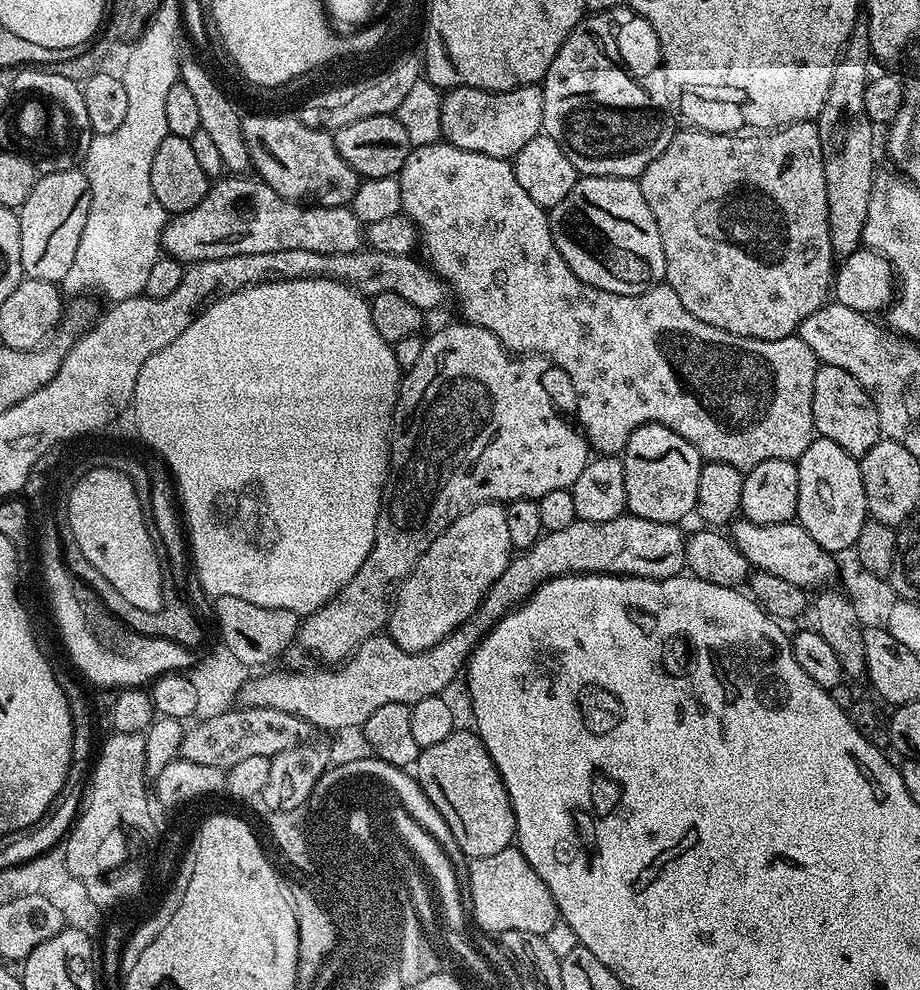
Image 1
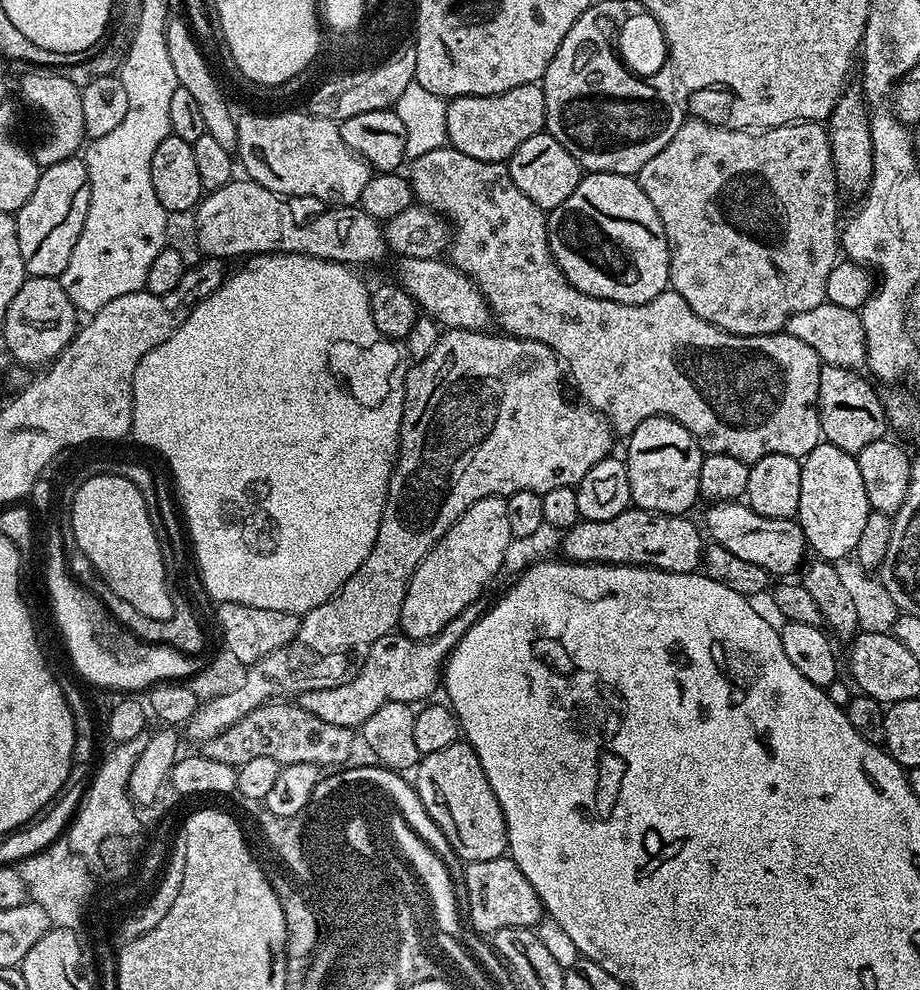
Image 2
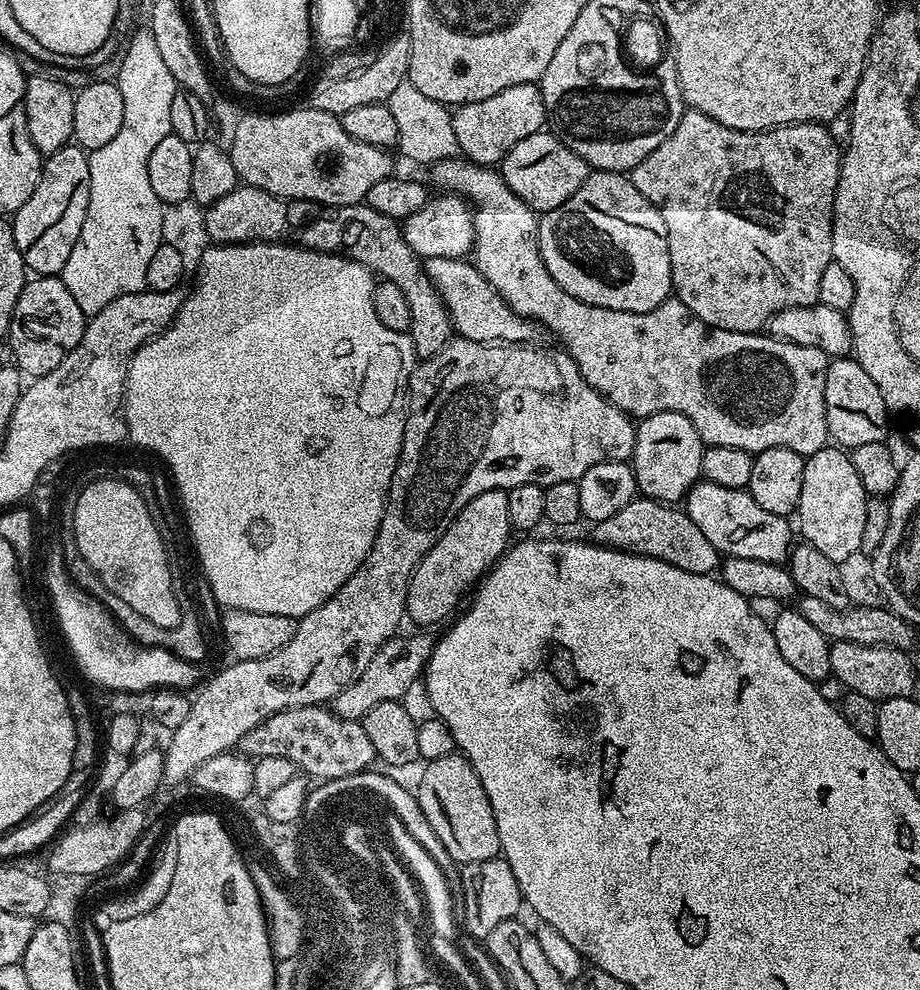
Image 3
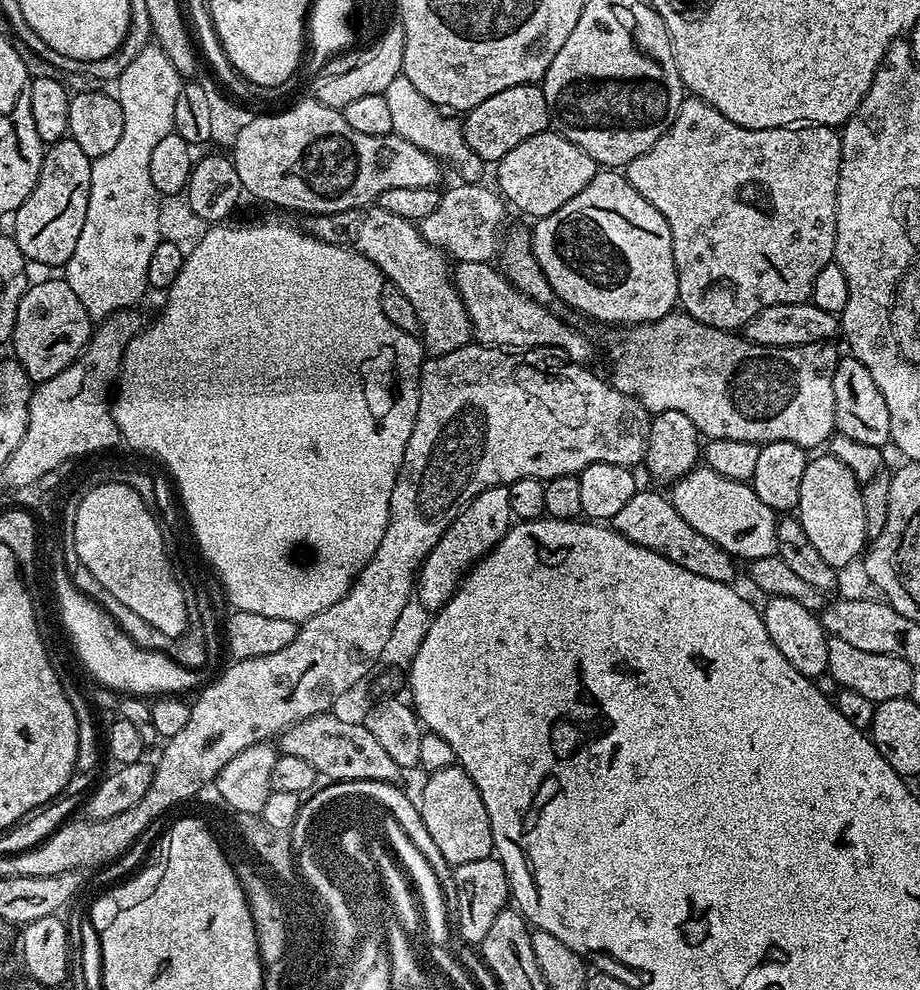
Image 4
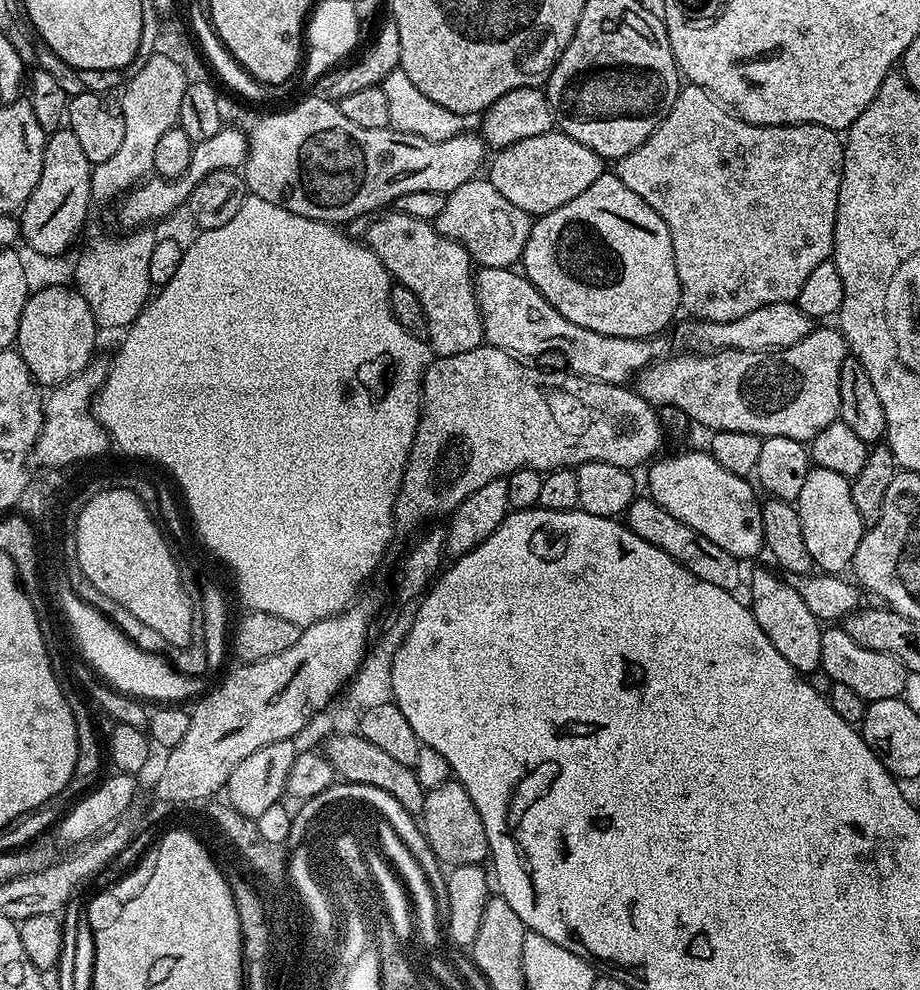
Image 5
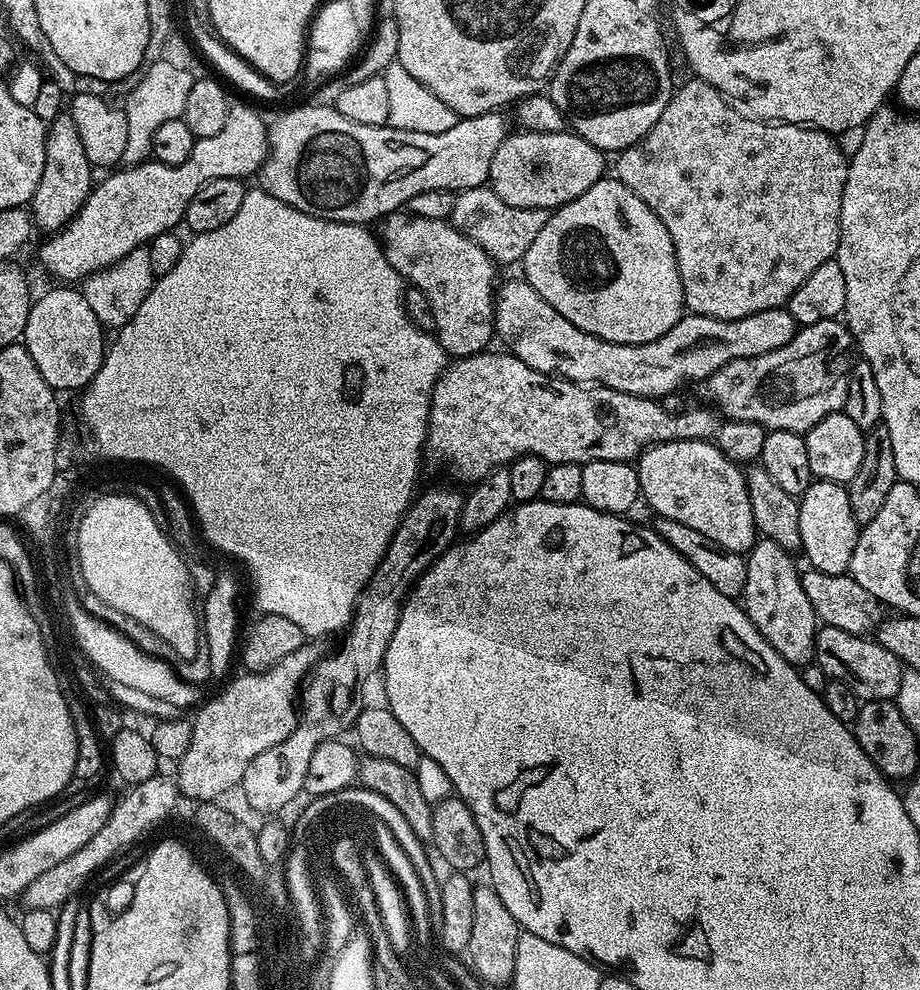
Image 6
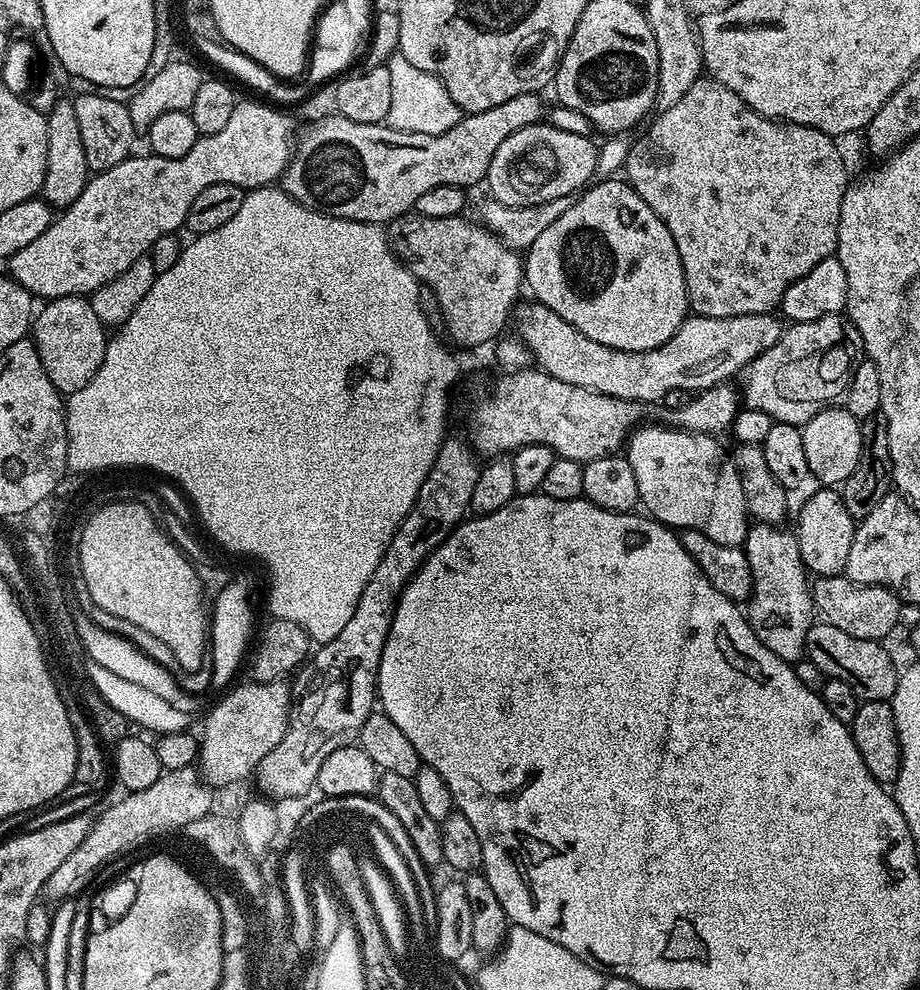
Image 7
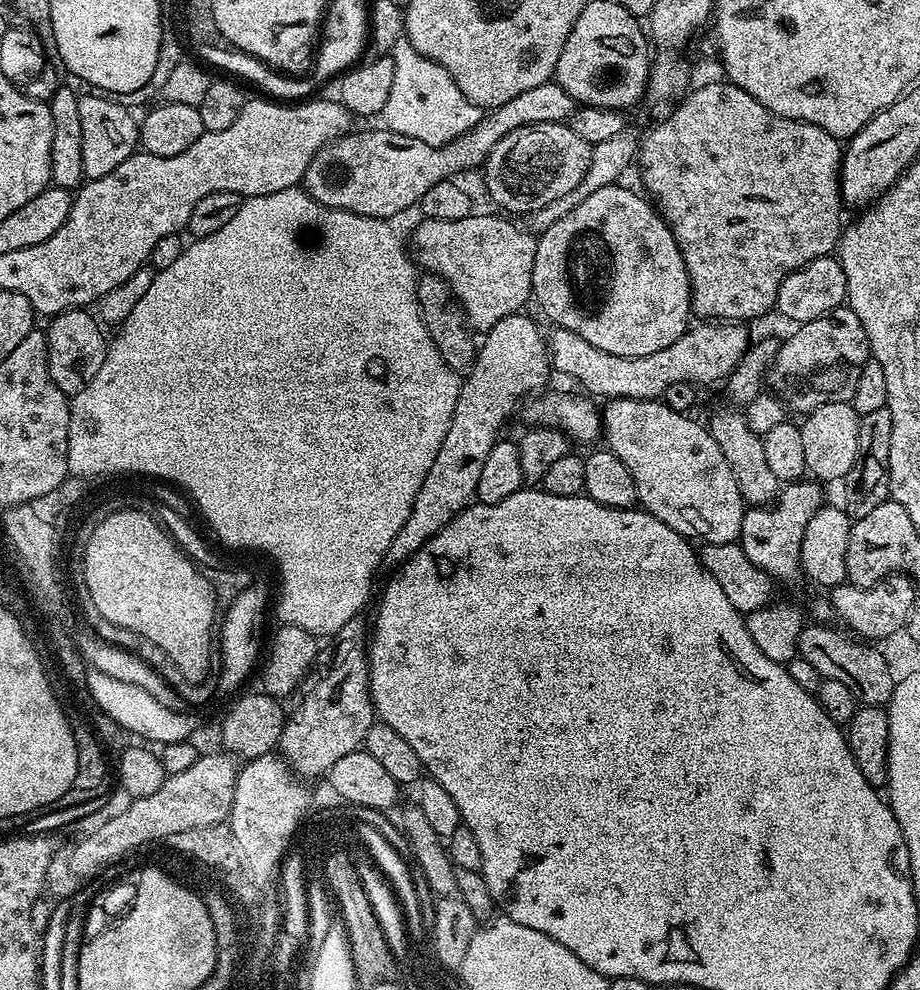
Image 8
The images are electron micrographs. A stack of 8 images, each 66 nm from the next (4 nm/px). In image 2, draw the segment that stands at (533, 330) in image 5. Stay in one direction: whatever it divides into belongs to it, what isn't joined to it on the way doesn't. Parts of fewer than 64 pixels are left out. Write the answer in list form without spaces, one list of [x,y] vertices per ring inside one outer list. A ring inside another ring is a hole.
[[[399,257],[395,261],[395,283],[414,298],[414,302],[422,309],[425,317],[431,318],[445,329],[461,328],[471,332],[482,332],[489,327],[493,319],[492,311],[478,286],[464,272],[459,272],[451,262],[444,258],[431,260],[430,258]]]

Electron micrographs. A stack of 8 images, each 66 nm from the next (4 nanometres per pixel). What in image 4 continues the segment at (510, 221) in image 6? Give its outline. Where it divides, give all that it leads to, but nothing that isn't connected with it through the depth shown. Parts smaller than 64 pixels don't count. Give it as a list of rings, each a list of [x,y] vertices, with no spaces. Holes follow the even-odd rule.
[[[456,182],[453,188],[443,189],[435,210],[418,222],[422,238],[453,261],[489,263],[493,259],[491,256],[502,248],[500,227],[504,224],[506,204],[499,191],[484,187],[483,183]]]

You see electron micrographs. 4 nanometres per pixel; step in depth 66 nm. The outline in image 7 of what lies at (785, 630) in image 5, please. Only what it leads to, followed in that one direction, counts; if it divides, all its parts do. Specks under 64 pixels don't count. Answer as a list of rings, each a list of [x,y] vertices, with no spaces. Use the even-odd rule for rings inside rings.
[[[757,523],[749,527],[742,545],[746,558],[753,566],[760,564],[792,564],[792,576],[780,572],[777,576],[764,576],[752,585],[752,595],[746,601],[748,625],[758,634],[758,642],[778,658],[789,662],[805,659],[806,634],[814,623],[814,605],[810,576],[806,571],[795,531],[775,524]]]

